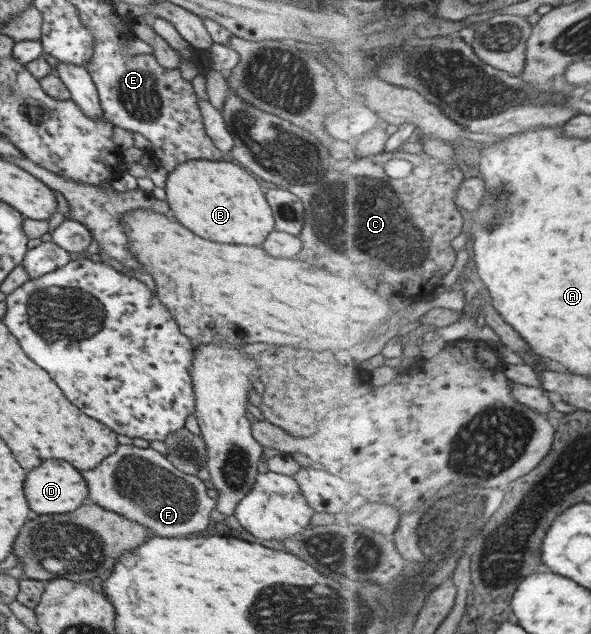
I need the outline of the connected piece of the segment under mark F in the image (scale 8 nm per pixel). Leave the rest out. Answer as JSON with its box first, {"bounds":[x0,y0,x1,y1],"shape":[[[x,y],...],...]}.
{"bounds":[80,444,216,538],"shape":[[[118,444],[114,452],[97,466],[80,473],[87,485],[87,498],[93,504],[146,526],[158,537],[171,538],[199,532],[207,526],[209,516],[216,508],[216,500],[207,495],[201,479],[179,472],[151,447]]]}

